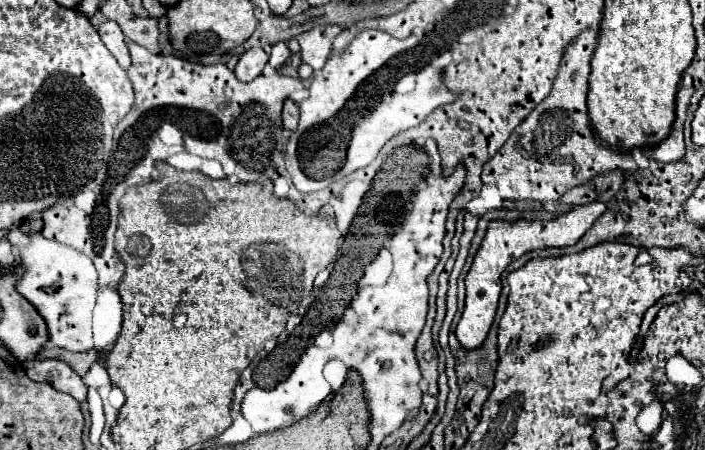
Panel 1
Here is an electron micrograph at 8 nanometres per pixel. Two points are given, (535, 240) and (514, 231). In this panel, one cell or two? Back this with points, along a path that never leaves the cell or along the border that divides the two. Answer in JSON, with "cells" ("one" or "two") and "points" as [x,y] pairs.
{"cells":"one","points":[[525,235]]}

